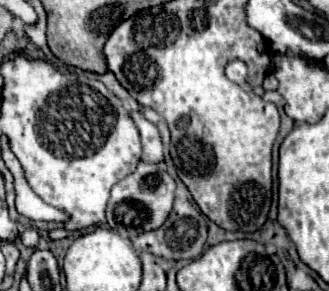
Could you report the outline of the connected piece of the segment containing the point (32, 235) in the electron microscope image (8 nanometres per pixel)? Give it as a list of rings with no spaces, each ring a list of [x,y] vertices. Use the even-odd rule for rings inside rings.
[[[26,228],[22,234],[20,234],[20,240],[24,246],[28,248],[38,248],[38,242],[40,242],[40,234],[36,228]]]

